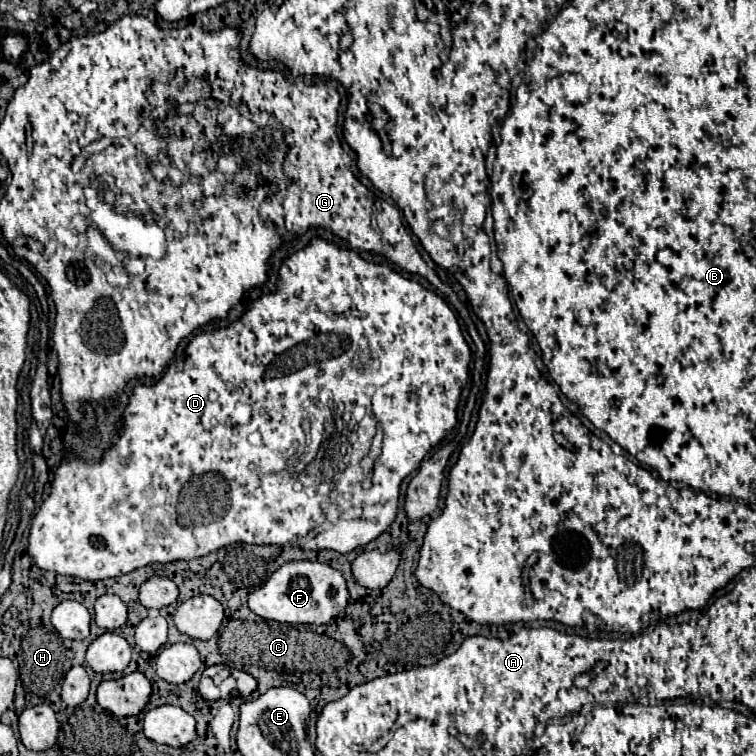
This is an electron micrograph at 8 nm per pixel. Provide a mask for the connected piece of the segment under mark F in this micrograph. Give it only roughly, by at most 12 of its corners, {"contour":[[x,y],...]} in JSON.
{"contour":[[290,561],[248,597],[262,619],[326,625],[348,605],[340,571]]}

